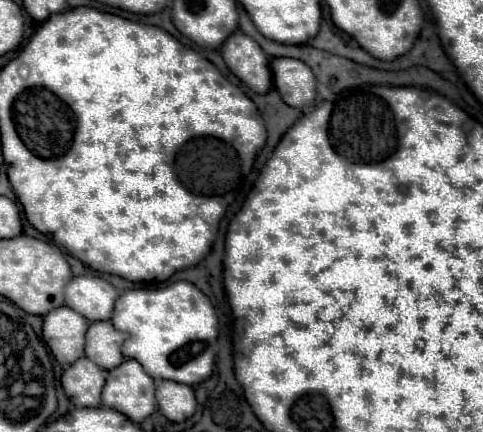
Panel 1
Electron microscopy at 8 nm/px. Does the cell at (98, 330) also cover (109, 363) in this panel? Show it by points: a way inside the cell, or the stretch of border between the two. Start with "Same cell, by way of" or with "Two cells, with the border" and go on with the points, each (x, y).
Same cell, by way of (102, 347)

